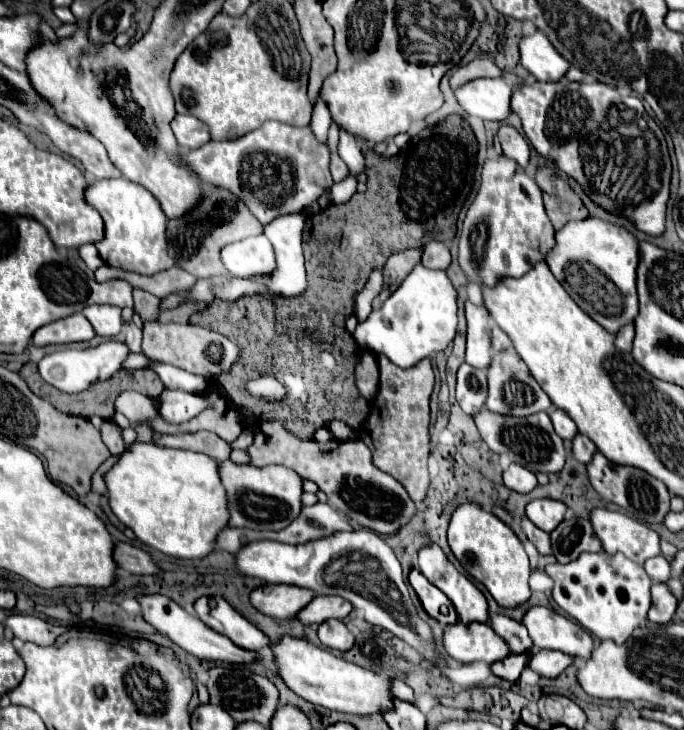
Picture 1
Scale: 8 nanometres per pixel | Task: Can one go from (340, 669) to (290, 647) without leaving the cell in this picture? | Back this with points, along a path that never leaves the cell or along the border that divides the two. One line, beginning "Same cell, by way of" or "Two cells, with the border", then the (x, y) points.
Same cell, by way of (315, 662)

